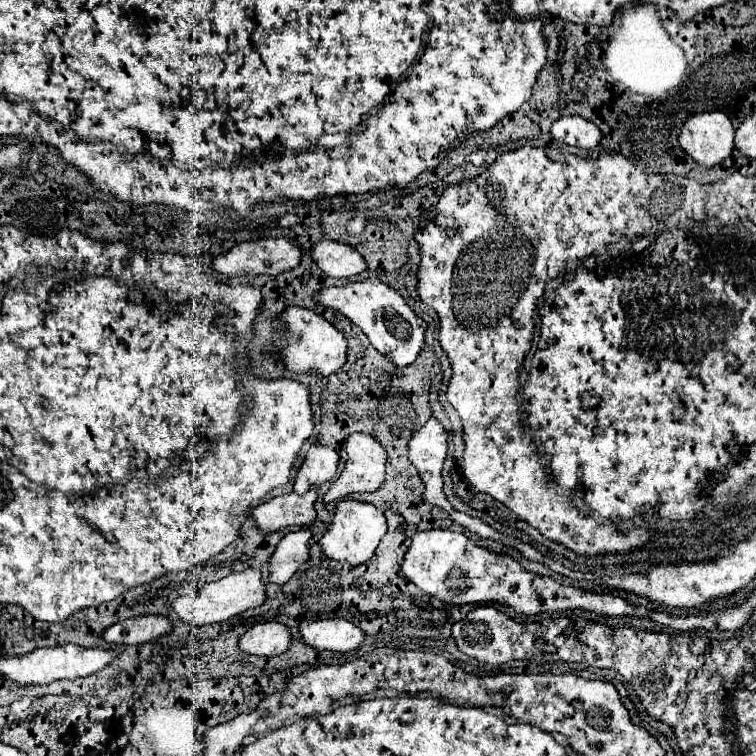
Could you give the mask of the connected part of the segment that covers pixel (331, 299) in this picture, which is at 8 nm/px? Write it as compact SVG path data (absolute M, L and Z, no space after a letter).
M351 281L343 287L327 287L313 295L313 301L349 317L373 343L373 347L399 367L411 365L425 343L427 323L415 315L407 301L383 281Z

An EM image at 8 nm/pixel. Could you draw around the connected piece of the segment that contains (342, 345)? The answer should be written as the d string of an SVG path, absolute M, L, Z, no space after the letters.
M287 307L281 315L283 323L287 325L289 339L281 339L277 345L281 347L281 357L287 369L291 371L317 371L321 375L331 375L339 371L347 363L347 339L345 335L335 329L323 315L305 309L305 307Z

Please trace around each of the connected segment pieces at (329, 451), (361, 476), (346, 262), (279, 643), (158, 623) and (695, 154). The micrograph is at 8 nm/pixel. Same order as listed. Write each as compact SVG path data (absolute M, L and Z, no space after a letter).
M311 445L305 461L297 473L295 479L295 491L299 495L307 493L311 485L323 485L325 481L329 481L335 473L337 473L337 463L339 463L339 453L333 447L325 447L325 445Z
M353 433L347 441L347 463L339 479L325 493L323 501L341 501L353 493L373 493L385 481L387 451L385 447L365 433Z
M319 241L311 255L319 269L329 277L351 279L367 269L367 263L357 249L341 241Z
M257 623L239 641L241 649L249 655L275 657L291 647L291 631L283 623Z
M143 615L111 625L107 631L103 631L103 639L111 645L141 645L167 635L171 629L173 623L169 617Z
M723 111L691 115L679 135L683 151L703 167L721 163L733 151L735 129Z

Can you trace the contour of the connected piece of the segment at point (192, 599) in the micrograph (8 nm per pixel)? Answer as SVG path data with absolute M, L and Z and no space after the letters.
M245 569L243 573L231 573L219 581L207 583L205 587L201 587L193 595L177 597L171 607L175 609L177 617L181 617L183 621L189 621L193 625L209 625L209 623L227 621L247 609L261 607L265 603L265 599L267 599L267 587L261 577L261 571L259 569Z

